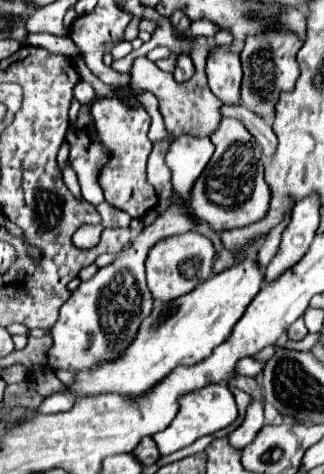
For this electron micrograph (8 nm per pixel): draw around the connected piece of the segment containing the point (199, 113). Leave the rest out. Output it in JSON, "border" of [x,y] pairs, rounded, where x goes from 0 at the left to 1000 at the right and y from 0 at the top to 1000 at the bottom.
{"border":[[[596,78],[596,95],[586,105],[586,120],[602,137],[602,162],[583,175],[540,175],[528,154],[497,154],[478,133],[466,133],[454,120],[423,120],[410,133],[404,150],[404,184],[466,192],[488,209],[491,234],[503,243],[509,268],[534,289],[596,281],[596,285],[651,285],[657,272],[670,272],[682,243],[676,226],[682,213],[657,205],[651,188],[639,184],[639,162],[633,162],[633,124],[639,124],[639,99],[645,82],[639,78]]]}

